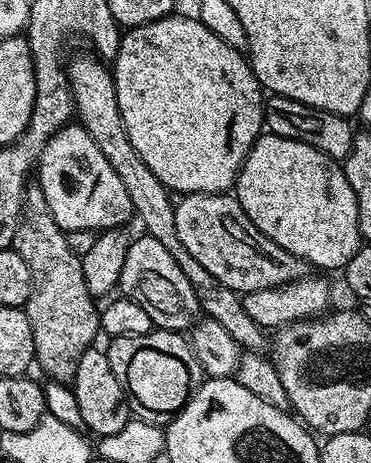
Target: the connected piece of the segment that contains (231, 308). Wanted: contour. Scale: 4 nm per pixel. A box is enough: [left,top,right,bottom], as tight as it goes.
[67,55,267,350]

